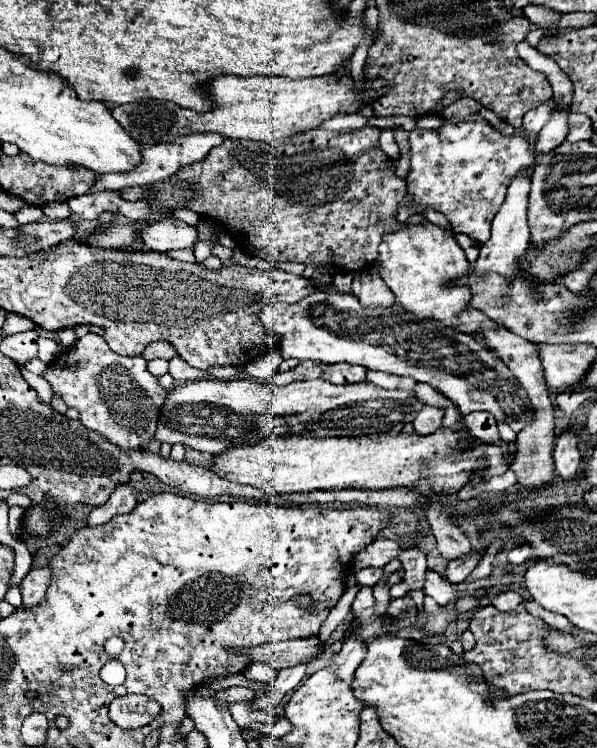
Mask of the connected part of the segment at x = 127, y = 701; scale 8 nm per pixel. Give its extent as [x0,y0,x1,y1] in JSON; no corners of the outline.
[109,694,161,730]

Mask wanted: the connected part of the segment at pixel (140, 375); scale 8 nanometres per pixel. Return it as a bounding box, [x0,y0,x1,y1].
[45,332,167,450]

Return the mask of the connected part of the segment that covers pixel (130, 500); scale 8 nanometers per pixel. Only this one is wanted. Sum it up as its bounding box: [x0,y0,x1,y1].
[87,484,139,526]

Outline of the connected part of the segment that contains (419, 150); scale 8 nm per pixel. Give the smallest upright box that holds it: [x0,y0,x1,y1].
[407,114,533,244]

